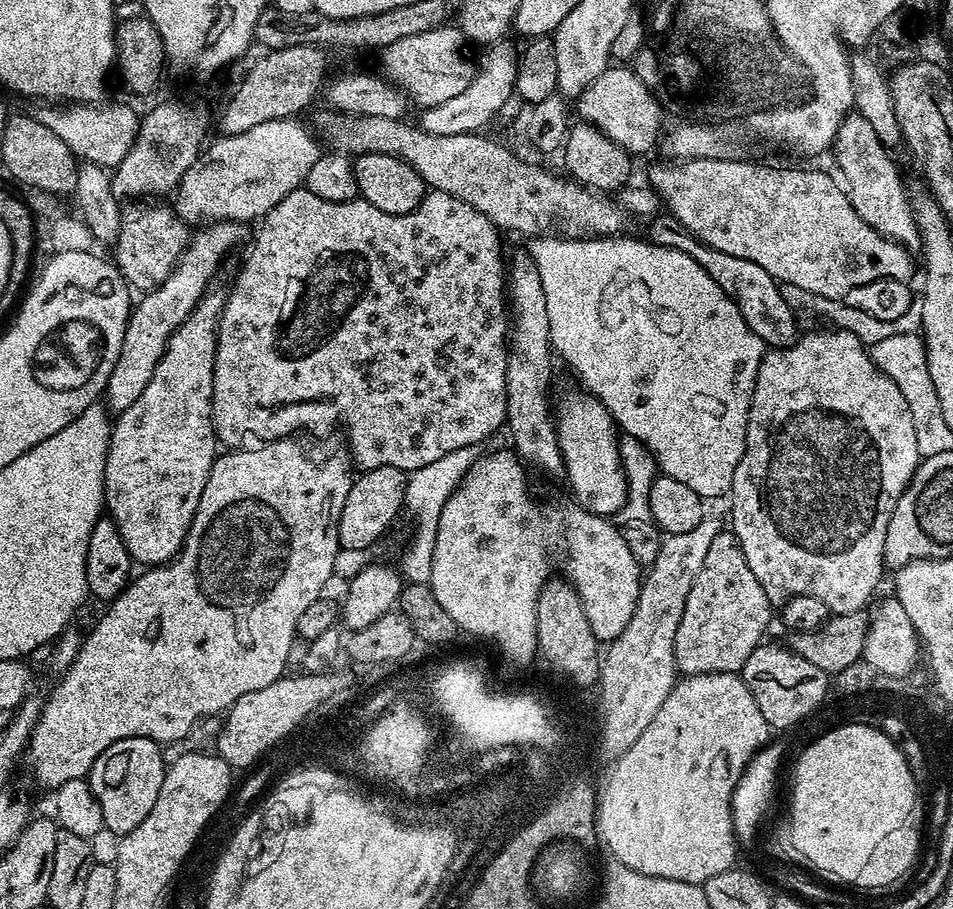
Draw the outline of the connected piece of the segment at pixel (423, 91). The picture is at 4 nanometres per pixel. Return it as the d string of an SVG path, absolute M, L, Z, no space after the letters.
M445 26L426 30L426 34L413 34L410 38L398 38L379 53L379 71L403 95L407 96L417 109L433 108L449 98L458 98L466 86L470 86L474 75L474 64L464 53L466 41L459 27Z

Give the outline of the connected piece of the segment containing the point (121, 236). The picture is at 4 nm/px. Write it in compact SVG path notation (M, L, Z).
M132 202L120 213L118 235L114 241L114 263L129 285L140 294L153 292L170 278L190 239L189 225L169 205L167 208L160 203L164 202Z

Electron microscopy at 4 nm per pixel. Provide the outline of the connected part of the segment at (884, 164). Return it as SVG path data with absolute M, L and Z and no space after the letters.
M849 114L838 126L836 139L832 141L830 148L833 153L836 151L836 164L840 167L838 176L846 185L848 201L862 220L874 226L878 234L898 241L904 248L919 249L920 231L912 213L910 192L904 189L904 184L888 157L891 156L889 149L878 138L874 126L870 126L870 122L866 122L866 118L858 114Z

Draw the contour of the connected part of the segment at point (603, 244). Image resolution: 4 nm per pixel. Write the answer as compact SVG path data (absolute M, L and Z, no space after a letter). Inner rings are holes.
M544 234L539 238L529 239L526 244L526 251L532 255L532 260L538 266L538 274L542 278L542 294L546 294L546 318L550 318L553 349L558 353L559 359L561 356L572 367L573 374L584 383L581 385L600 399L602 406L606 406L612 419L616 421L617 429L623 433L620 436L620 457L627 478L628 496L621 510L616 511L610 518L619 528L641 525L649 521L650 490L658 475L656 464L663 475L678 478L678 482L686 482L686 486L690 486L690 490L694 490L694 494L701 498L720 496L723 492L725 495L731 489L734 470L738 470L738 462L742 458L746 442L748 411L754 394L754 382L758 378L758 366L766 351L764 341L758 338L758 334L754 334L754 330L750 330L750 326L746 326L746 318L738 314L738 306L734 306L734 302L720 289L718 282L714 282L714 278L710 278L710 274L706 274L706 270L702 270L702 266L698 266L698 262L694 262L690 254L644 240L631 240L628 234L597 236L587 240L569 240L556 234ZM686 412L694 414L694 418L688 418L688 422L686 418L684 422L675 422L678 420L678 414Z

